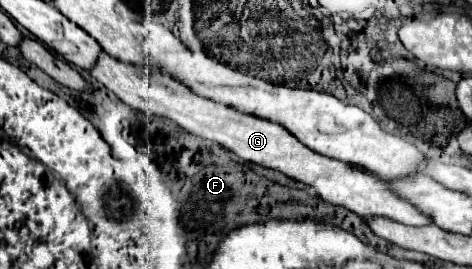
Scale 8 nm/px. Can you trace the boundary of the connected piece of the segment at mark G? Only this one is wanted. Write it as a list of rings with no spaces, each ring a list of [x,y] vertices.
[[[102,54],[96,68],[90,70],[90,74],[100,80],[108,90],[112,90],[122,102],[128,106],[146,112],[148,116],[164,116],[174,120],[178,126],[182,126],[188,132],[204,132],[206,140],[218,142],[224,148],[232,150],[246,162],[256,162],[260,166],[268,166],[274,170],[280,170],[282,174],[306,182],[314,186],[320,194],[322,200],[348,208],[360,216],[368,214],[378,214],[378,216],[388,216],[396,222],[408,224],[408,226],[424,226],[430,224],[432,220],[424,214],[420,214],[412,204],[402,200],[398,194],[394,194],[388,186],[382,182],[376,182],[374,178],[368,178],[366,174],[354,170],[352,166],[338,162],[334,158],[322,156],[308,146],[300,144],[298,138],[294,138],[286,128],[280,124],[262,120],[258,116],[242,114],[230,106],[206,100],[190,92],[184,84],[178,80],[160,74],[154,68],[142,68],[134,64],[124,64],[120,60],[110,58],[108,54]]]

